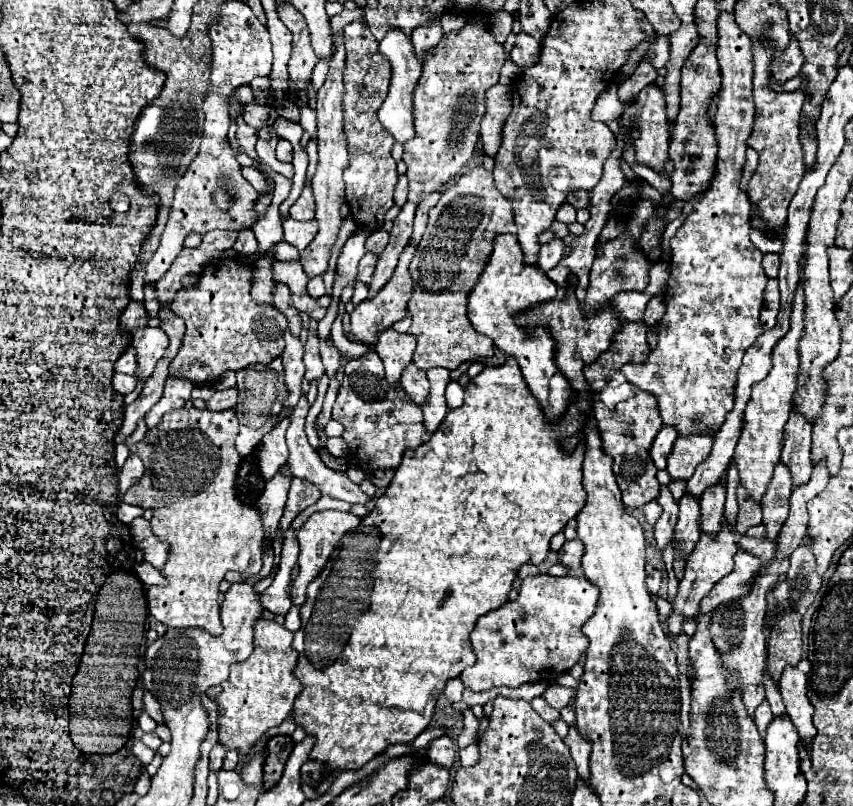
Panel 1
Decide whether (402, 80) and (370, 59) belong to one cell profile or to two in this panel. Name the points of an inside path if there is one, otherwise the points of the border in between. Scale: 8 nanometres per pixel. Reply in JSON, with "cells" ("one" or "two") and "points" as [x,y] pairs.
{"cells":"two","points":[[378,40],[379,51],[389,61],[392,75],[388,95],[379,109],[378,118],[381,125],[397,141]]}

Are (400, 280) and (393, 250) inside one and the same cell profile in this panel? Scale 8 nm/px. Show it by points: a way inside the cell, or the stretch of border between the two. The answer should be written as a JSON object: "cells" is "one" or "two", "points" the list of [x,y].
{"cells":"two","points":[[382,287],[385,286],[385,283],[389,282],[393,271],[396,270],[401,253],[405,250],[406,244],[409,244],[411,241]]}

